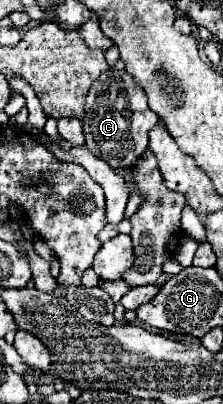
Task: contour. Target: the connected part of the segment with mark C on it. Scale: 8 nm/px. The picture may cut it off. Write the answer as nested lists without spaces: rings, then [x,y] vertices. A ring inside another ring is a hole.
[[[110,68],[106,76],[100,78],[90,88],[90,94],[84,102],[84,146],[108,162],[114,170],[132,170],[138,162],[138,158],[148,148],[148,132],[158,122],[158,116],[148,108],[148,98],[142,88],[136,86],[134,78],[126,70]]]

